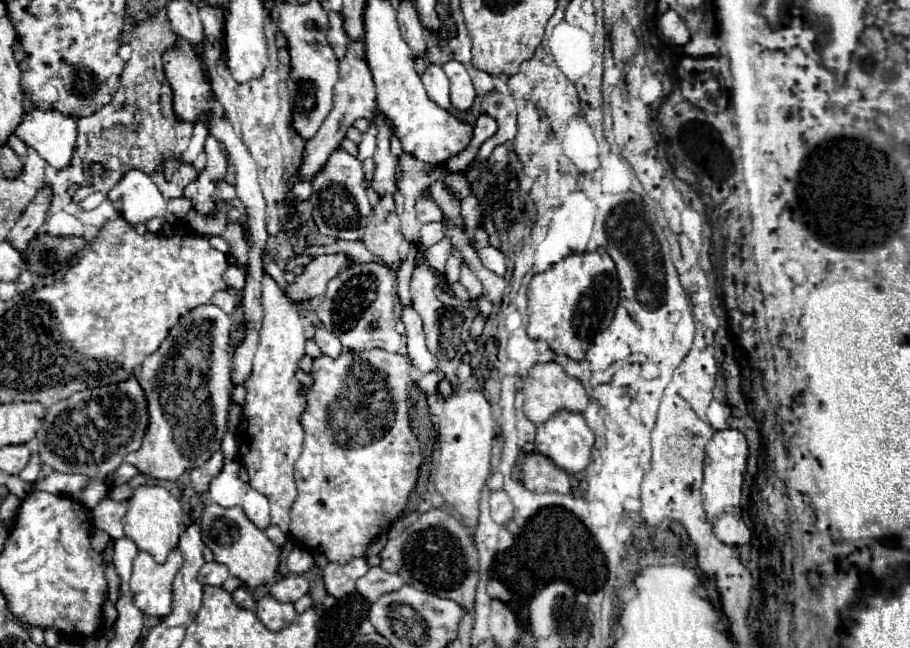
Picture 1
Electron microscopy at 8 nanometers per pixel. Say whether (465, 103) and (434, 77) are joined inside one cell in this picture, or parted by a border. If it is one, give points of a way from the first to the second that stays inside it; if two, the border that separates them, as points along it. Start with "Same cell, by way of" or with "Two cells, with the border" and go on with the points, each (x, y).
Two cells, with the border (442, 66), (442, 69), (444, 70), (444, 73), (448, 76), (450, 82), (450, 99), (453, 110)

